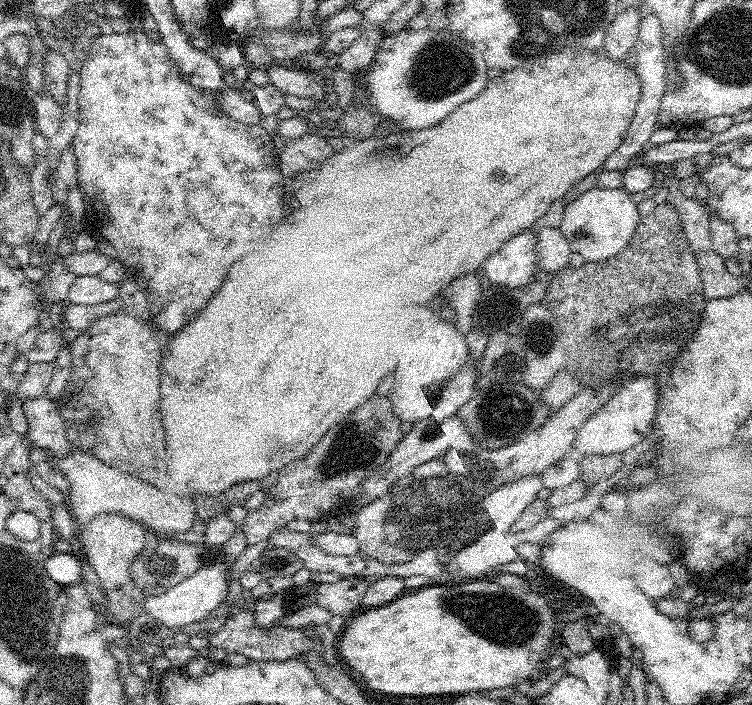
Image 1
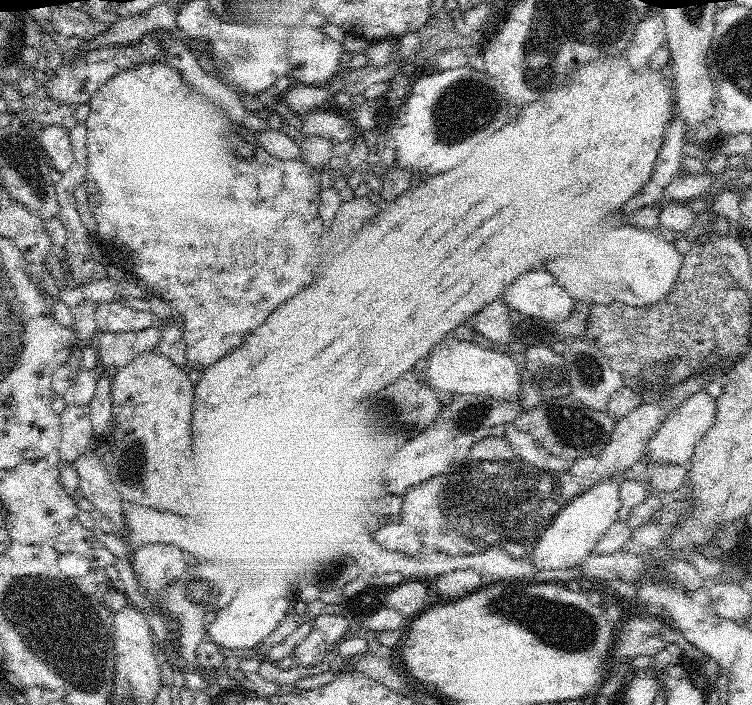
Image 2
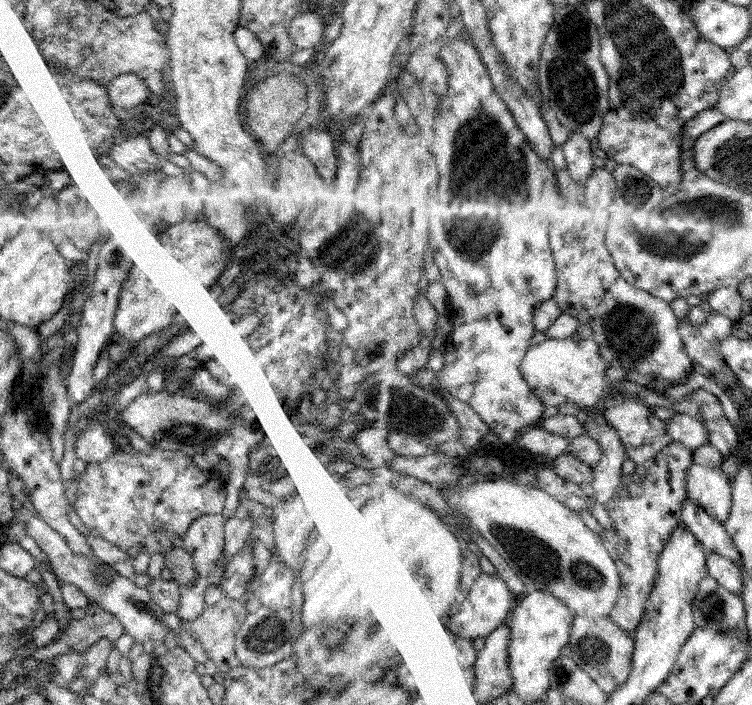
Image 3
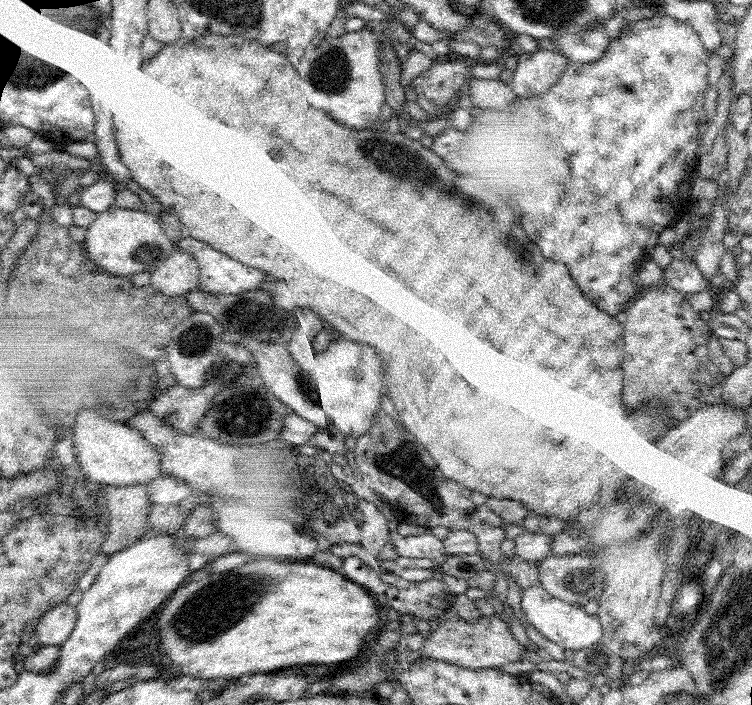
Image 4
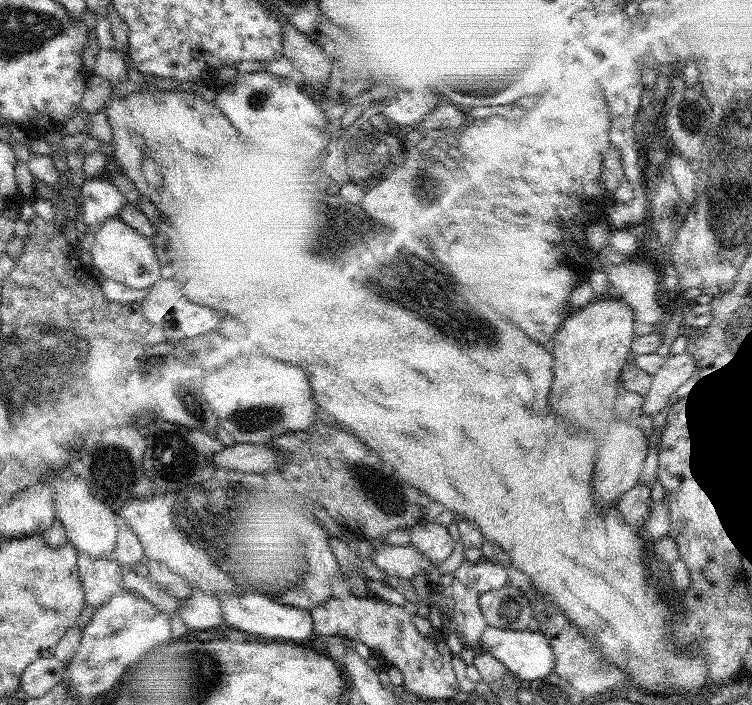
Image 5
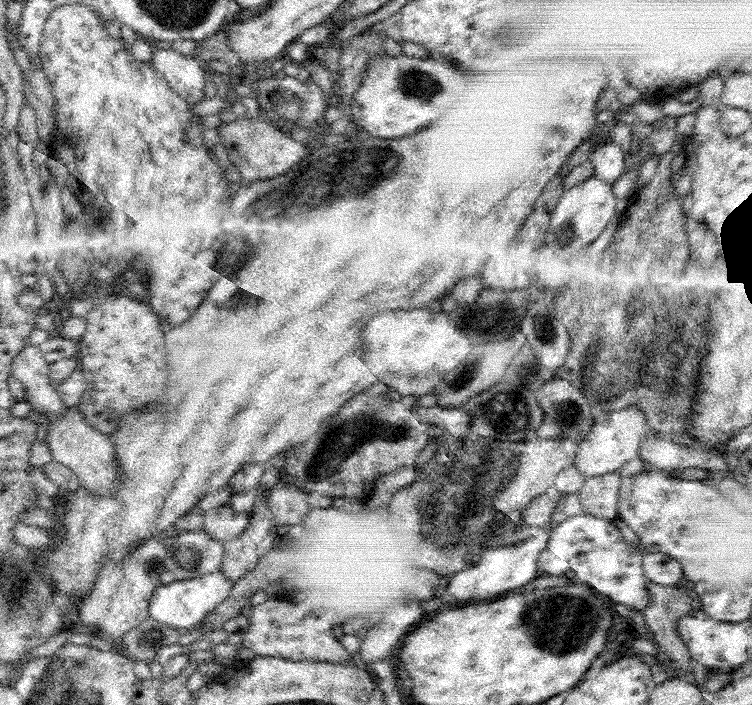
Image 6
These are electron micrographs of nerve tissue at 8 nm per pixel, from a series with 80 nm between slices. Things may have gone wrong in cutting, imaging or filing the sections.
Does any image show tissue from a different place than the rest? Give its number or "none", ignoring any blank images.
3

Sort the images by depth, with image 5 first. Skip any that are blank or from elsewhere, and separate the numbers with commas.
5, 6, 4, 1, 2

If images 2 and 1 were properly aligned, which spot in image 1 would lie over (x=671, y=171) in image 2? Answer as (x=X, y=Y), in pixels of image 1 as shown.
(x=643, y=142)

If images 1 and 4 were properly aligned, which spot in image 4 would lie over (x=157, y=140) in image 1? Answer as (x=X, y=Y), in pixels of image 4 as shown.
(x=624, y=121)

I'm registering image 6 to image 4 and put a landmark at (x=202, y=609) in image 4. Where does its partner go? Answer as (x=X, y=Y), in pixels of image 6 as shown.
(x=562, y=619)

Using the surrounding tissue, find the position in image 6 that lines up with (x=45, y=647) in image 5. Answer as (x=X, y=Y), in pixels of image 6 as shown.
(x=653, y=545)

